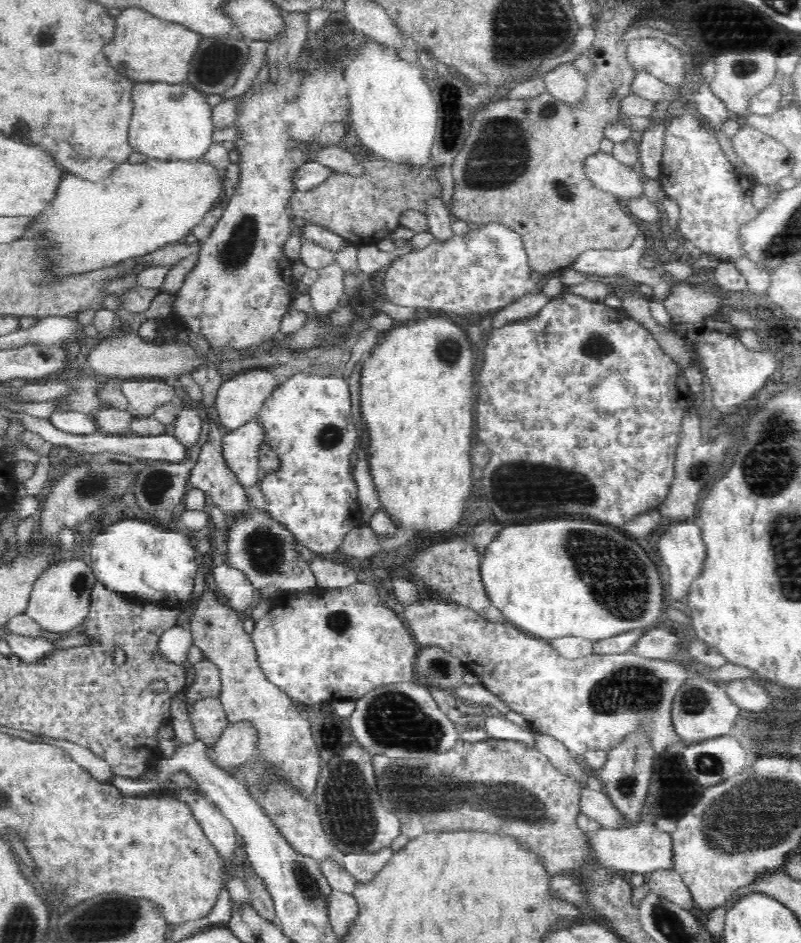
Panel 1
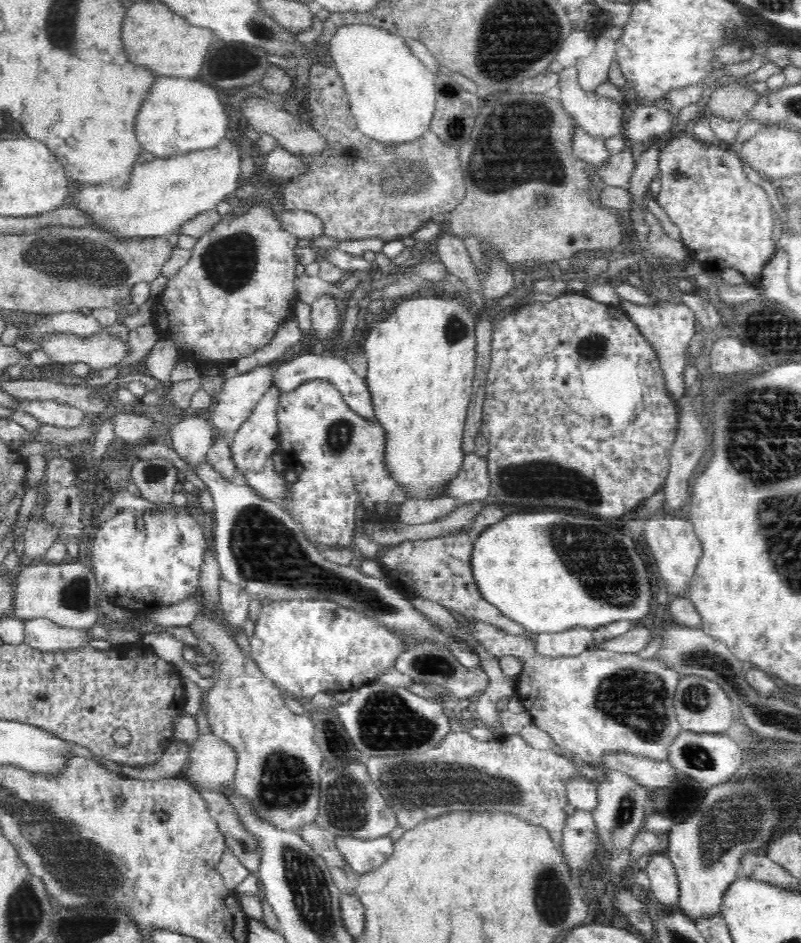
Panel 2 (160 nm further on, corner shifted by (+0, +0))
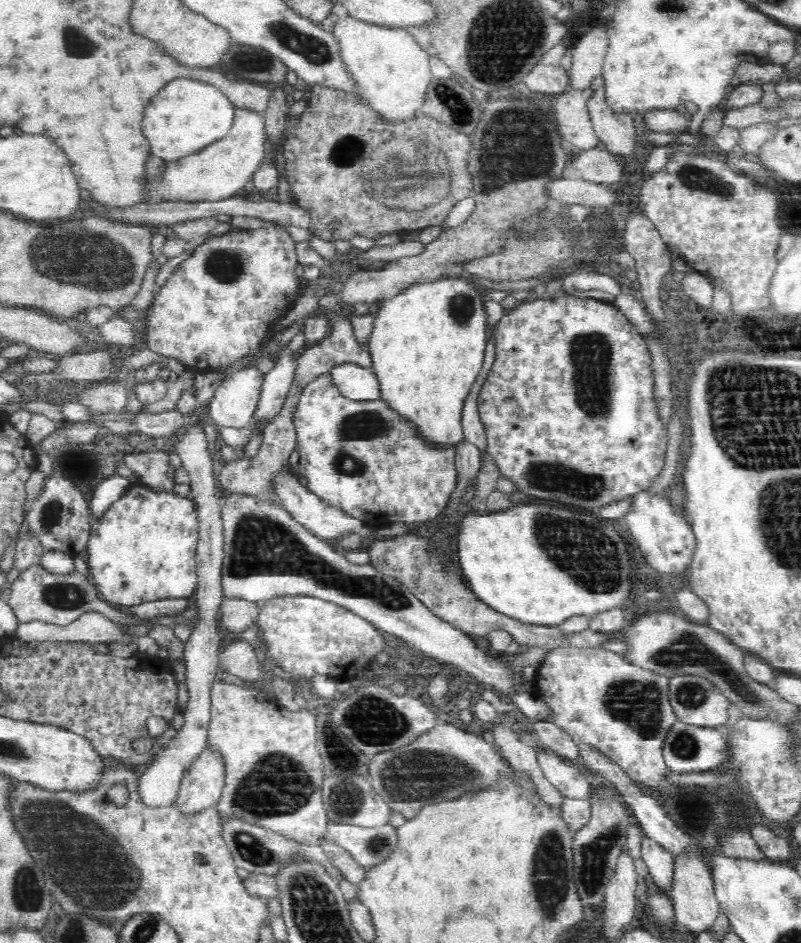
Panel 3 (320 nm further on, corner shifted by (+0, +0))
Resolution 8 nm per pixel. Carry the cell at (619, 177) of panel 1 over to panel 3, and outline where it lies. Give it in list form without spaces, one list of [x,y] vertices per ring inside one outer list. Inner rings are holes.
[[[569,89],[552,103],[556,124],[563,135],[567,147],[574,153],[596,149],[601,140],[596,136],[586,100],[592,96],[592,89],[577,91]]]

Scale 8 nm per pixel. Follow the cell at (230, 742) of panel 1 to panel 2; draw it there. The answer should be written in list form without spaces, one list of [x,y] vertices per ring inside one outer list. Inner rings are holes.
[[[214,733],[199,735],[190,753],[189,778],[198,785],[220,791],[232,783],[239,754],[236,747]]]

